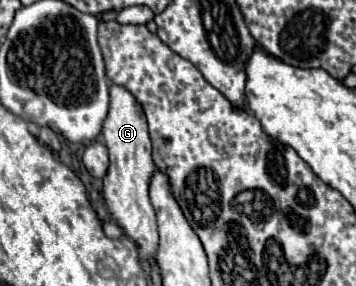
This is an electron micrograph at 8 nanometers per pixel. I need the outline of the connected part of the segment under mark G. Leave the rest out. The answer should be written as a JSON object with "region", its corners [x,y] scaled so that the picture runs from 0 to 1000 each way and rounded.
{"region":[[[309,297],[309,388],[287,451],[292,507],[309,535],[309,591],[292,619],[292,703],[315,766],[343,794],[343,808],[388,850],[388,885],[399,906],[433,899],[444,864],[438,752],[416,696],[421,619],[433,619],[427,563],[427,493],[416,472],[416,423],[399,367],[382,339],[343,311],[343,297]]]}

